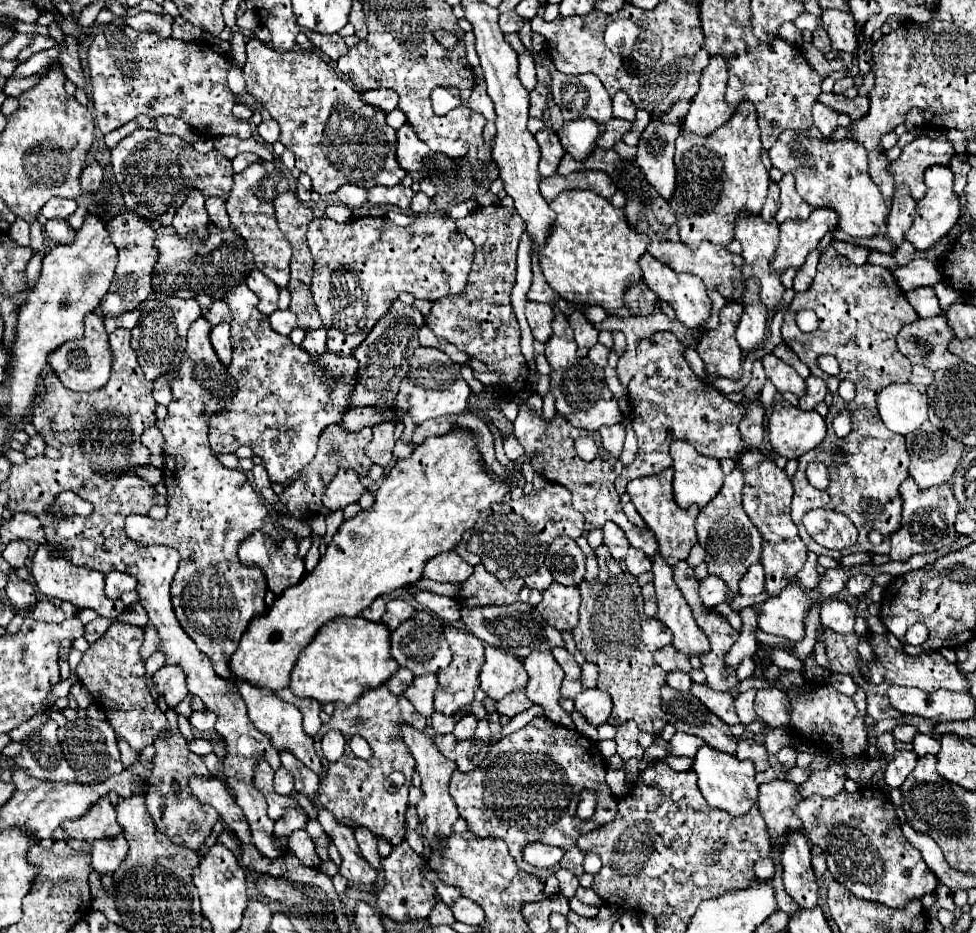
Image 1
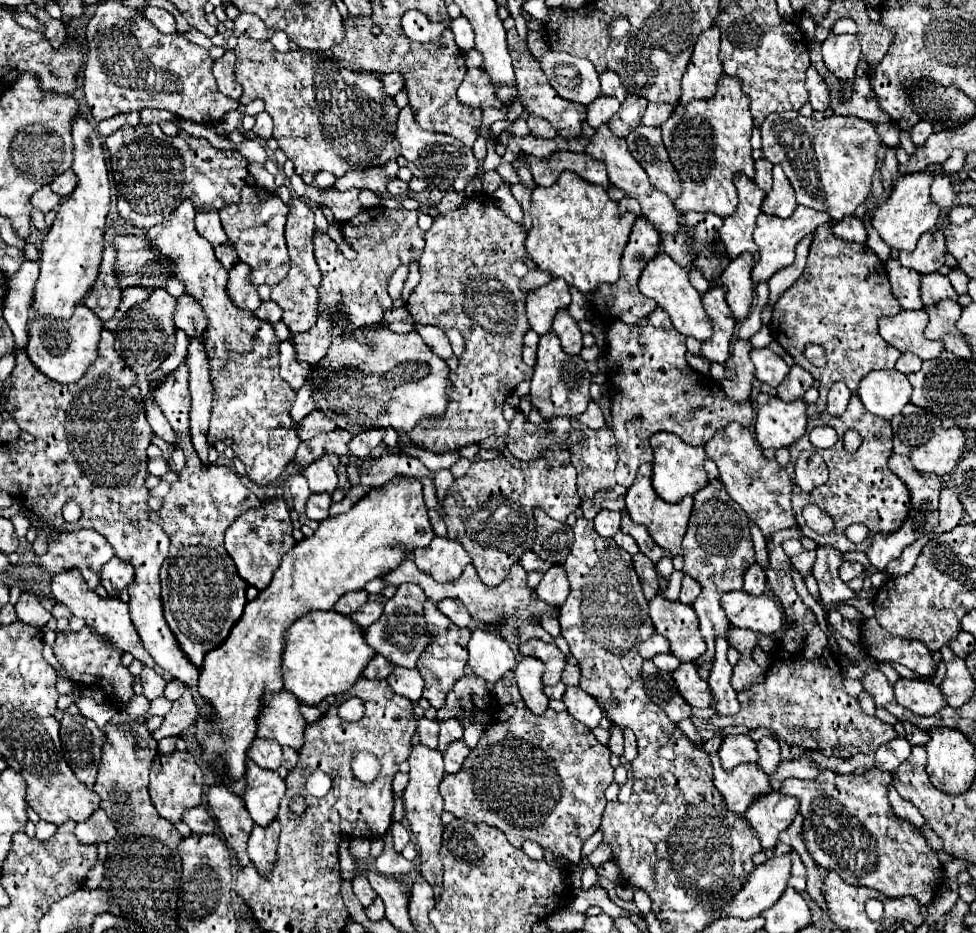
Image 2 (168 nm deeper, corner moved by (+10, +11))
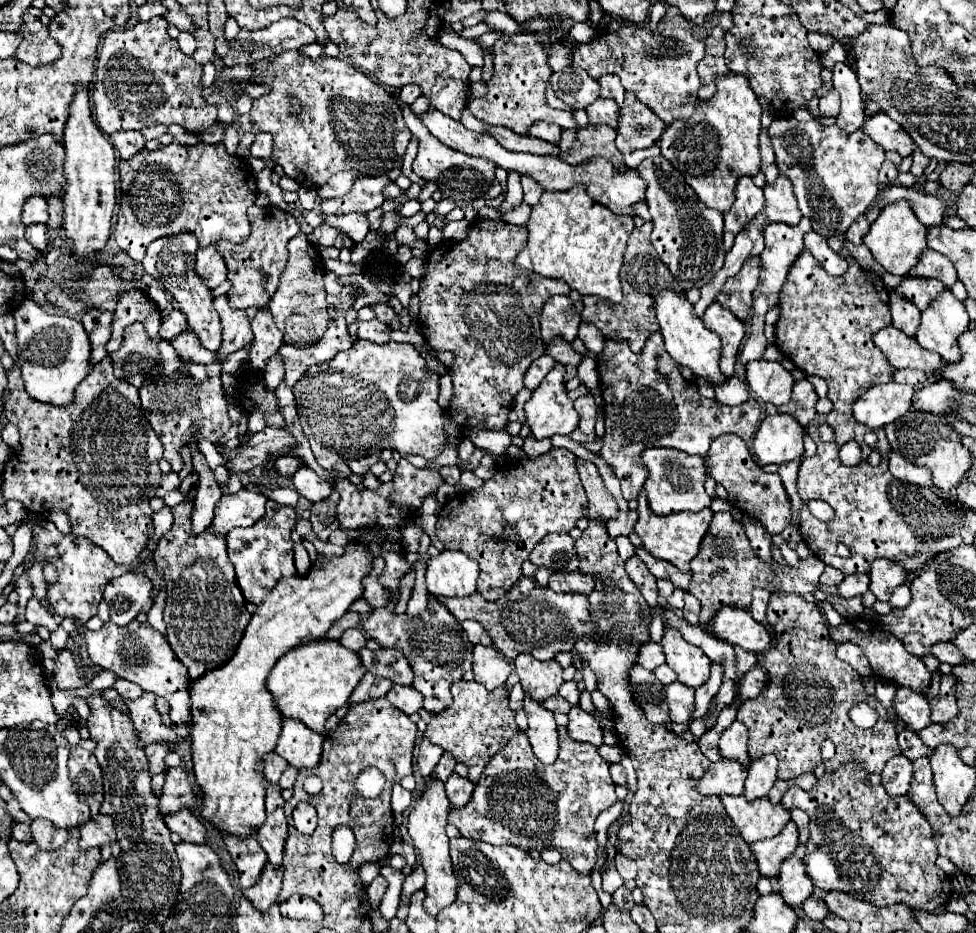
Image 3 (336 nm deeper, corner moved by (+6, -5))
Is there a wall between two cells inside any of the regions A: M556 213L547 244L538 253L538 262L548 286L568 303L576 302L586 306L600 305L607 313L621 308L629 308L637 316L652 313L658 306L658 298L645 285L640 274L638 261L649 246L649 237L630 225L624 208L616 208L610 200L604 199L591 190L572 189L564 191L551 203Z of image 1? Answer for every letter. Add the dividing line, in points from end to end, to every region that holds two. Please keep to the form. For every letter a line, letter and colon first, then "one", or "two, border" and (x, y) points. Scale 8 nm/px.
A: two, border (643, 281), (637, 281), (625, 293), (626, 306)

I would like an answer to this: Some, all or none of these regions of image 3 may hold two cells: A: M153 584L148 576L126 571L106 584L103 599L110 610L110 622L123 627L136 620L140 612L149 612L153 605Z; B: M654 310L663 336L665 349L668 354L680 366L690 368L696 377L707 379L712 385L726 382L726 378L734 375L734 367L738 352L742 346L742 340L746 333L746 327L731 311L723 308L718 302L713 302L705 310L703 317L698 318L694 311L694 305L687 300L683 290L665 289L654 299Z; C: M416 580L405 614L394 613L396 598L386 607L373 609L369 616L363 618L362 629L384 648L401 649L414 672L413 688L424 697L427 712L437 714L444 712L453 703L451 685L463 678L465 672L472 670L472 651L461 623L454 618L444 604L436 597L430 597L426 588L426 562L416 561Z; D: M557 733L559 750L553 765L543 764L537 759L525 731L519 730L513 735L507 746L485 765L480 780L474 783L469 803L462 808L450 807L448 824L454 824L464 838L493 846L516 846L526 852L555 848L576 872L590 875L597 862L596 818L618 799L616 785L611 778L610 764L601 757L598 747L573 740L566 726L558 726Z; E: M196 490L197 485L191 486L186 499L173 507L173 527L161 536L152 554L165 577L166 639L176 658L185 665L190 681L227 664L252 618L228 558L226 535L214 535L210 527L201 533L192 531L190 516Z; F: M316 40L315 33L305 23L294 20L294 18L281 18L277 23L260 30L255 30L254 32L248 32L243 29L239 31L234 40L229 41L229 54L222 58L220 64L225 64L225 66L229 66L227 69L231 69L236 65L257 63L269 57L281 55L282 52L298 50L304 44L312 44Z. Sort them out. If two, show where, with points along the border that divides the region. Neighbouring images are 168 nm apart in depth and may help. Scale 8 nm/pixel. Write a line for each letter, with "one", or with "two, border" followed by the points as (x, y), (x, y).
A: one
B: two, border (701, 318), (702, 322), (720, 340), (721, 349), (718, 368), (726, 377)
C: two, border (430, 597), (425, 610), (420, 615), (415, 618), (409, 618), (403, 614)
D: one
E: one
F: one

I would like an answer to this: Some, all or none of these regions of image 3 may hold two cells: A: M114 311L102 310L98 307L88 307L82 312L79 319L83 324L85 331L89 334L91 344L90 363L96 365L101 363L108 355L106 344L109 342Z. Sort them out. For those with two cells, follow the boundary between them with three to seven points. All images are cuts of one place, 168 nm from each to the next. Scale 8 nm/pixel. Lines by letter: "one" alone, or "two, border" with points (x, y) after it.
A: one

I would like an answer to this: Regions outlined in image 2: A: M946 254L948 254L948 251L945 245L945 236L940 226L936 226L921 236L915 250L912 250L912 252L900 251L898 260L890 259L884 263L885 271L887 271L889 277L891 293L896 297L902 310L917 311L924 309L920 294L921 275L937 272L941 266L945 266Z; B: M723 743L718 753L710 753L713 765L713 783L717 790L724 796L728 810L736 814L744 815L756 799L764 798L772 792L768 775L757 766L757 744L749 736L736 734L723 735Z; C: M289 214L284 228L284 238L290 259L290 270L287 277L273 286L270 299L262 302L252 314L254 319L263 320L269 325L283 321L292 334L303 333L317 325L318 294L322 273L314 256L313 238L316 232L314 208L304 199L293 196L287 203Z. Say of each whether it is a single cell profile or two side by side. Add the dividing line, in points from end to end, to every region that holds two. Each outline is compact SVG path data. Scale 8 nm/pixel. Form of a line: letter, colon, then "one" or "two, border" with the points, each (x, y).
A: two, border (898, 258), (902, 265), (910, 267), (921, 274)
B: two, border (718, 753), (717, 758), (726, 770), (731, 770), (745, 762), (755, 763)
C: two, border (269, 299), (272, 299), (281, 309), (282, 320)

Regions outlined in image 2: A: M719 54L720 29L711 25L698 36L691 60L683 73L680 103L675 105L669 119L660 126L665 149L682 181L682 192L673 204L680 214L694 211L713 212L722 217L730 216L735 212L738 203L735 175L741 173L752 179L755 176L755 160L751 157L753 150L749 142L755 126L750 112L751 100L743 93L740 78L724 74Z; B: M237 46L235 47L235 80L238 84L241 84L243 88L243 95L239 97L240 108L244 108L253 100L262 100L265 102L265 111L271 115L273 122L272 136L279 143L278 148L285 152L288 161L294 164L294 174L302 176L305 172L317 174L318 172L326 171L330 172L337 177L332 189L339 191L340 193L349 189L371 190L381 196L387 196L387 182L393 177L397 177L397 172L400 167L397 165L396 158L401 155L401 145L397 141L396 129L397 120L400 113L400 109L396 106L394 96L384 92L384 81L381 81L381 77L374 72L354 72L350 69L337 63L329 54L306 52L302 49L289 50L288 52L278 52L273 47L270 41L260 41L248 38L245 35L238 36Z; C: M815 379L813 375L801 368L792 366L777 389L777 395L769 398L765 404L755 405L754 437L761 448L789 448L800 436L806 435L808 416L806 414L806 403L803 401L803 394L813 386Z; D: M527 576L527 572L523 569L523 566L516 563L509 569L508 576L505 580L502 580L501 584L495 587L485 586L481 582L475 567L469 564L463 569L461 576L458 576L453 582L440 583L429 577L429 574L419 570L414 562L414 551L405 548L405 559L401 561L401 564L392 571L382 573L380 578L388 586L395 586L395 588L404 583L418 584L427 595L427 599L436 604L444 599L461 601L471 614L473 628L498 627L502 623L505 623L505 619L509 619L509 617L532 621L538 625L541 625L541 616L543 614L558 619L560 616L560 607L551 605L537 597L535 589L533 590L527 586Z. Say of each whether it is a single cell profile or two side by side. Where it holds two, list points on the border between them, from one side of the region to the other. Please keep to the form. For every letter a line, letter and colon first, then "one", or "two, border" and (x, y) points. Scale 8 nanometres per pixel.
A: two, border (723, 73), (716, 81), (715, 93), (711, 97), (707, 99), (691, 99), (680, 103)
B: two, border (395, 160), (391, 159), (388, 162), (373, 167), (352, 169), (337, 177)
C: two, border (776, 396), (781, 397), (785, 401), (801, 399)
D: one

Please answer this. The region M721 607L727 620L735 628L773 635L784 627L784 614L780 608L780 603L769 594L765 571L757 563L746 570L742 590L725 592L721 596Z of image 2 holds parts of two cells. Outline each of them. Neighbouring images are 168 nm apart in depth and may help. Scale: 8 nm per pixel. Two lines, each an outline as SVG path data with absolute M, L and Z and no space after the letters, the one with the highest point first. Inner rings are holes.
M755 563L746 570L742 590L748 594L751 594L751 596L757 597L768 592L766 574L759 564Z
M744 590L725 592L721 596L721 607L735 628L773 635L784 627L780 603L769 592L759 597Z

